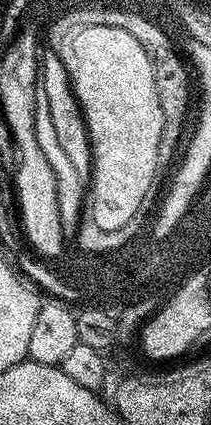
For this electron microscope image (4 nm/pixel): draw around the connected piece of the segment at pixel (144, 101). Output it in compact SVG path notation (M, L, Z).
M81 27L75 33L68 34L68 38L64 39L63 45L60 47L60 53L57 54L61 58L62 64L65 65L72 90L80 103L80 112L83 114L84 123L88 129L88 139L91 142L90 217L93 224L100 230L119 227L128 222L133 217L133 213L137 212L138 208L142 208L144 197L157 181L154 176L154 167L156 167L156 145L162 140L162 128L164 127L162 124L162 104L158 104L152 62L146 56L144 47L143 41L134 40L134 36L130 36L130 32L122 32L122 28Z

